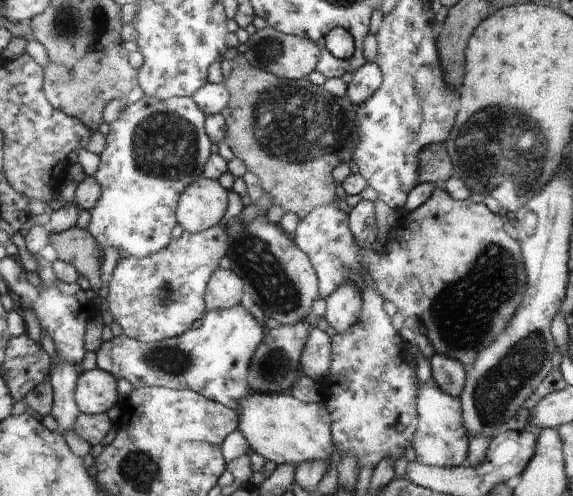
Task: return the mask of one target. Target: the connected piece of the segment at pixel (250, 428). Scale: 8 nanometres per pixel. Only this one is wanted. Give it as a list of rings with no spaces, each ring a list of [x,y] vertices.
[[[249,394],[241,402],[241,412],[239,412],[239,432],[245,436],[249,450],[257,452],[265,460],[275,462],[277,466],[293,466],[297,468],[299,464],[307,462],[329,462],[329,456],[335,452],[335,444],[331,438],[331,416],[323,404],[305,404],[291,394]]]

